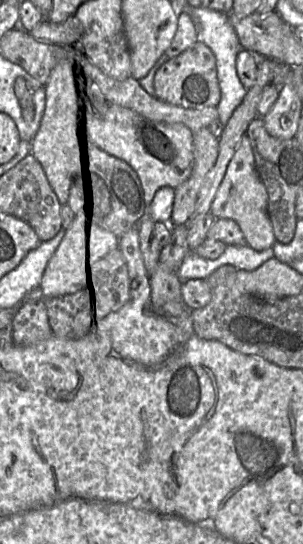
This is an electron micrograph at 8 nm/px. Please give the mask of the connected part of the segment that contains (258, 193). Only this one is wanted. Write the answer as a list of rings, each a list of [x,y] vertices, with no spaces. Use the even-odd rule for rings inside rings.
[[[245,134],[230,160],[225,176],[211,205],[210,212],[216,219],[231,219],[242,231],[247,245],[256,251],[273,247],[276,239],[268,215],[268,194],[255,164],[249,137]]]

